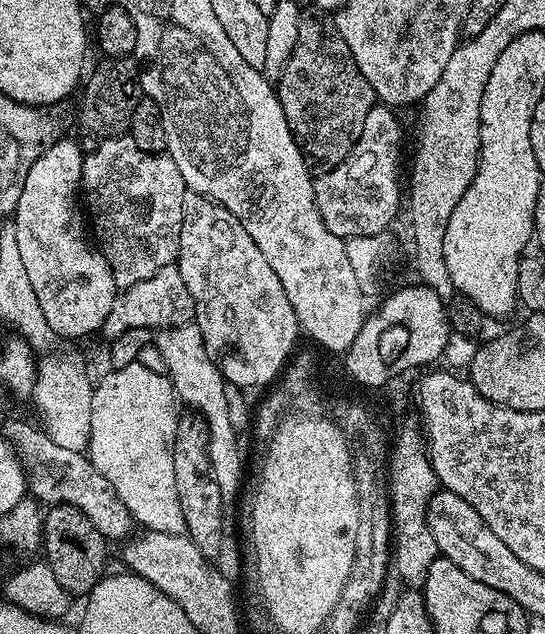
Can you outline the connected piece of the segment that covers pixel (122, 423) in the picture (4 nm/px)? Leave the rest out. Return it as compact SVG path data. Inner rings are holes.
M192 321L184 327L165 327L156 330L153 335L153 346L161 349L165 357L167 375L155 373L138 361L129 366L111 369L96 382L92 397L92 411L89 416L90 439L87 455L94 467L111 485L120 501L129 509L132 518L146 530L177 533L186 532L185 517L178 500L175 460L176 431L181 426L177 394L191 407L196 407L203 414L202 422L206 424L209 437L209 461L211 472L217 485L221 485L224 497L240 490L245 479L243 473L243 451L239 448L240 432L233 429L233 421L229 419L229 387L225 382L224 372L214 363L212 352L203 340L199 324Z

